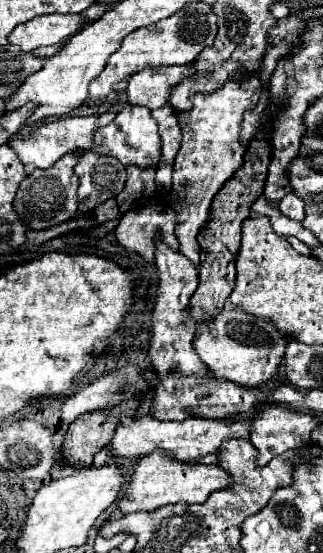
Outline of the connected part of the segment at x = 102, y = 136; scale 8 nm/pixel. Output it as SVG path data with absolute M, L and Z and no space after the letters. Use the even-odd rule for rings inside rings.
M128 105L126 109L122 109L110 125L96 131L94 149L96 149L98 155L116 157L124 167L134 165L134 167L140 167L140 169L158 169L158 165L162 163L162 159L160 159L162 139L158 135L158 123L152 119L148 107Z

